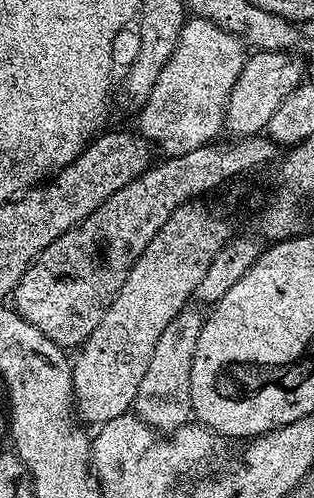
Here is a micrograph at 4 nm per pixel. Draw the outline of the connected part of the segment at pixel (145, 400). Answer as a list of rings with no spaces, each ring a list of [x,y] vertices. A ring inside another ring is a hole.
[[[188,306],[165,326],[165,334],[157,338],[157,346],[153,346],[153,358],[149,358],[149,367],[145,370],[145,378],[141,378],[141,386],[137,386],[137,398],[133,405],[135,415],[142,418],[150,428],[164,434],[170,434],[192,419],[191,411],[191,367],[193,354],[197,350],[197,338],[201,338],[201,328],[205,319],[204,313],[198,307]]]

